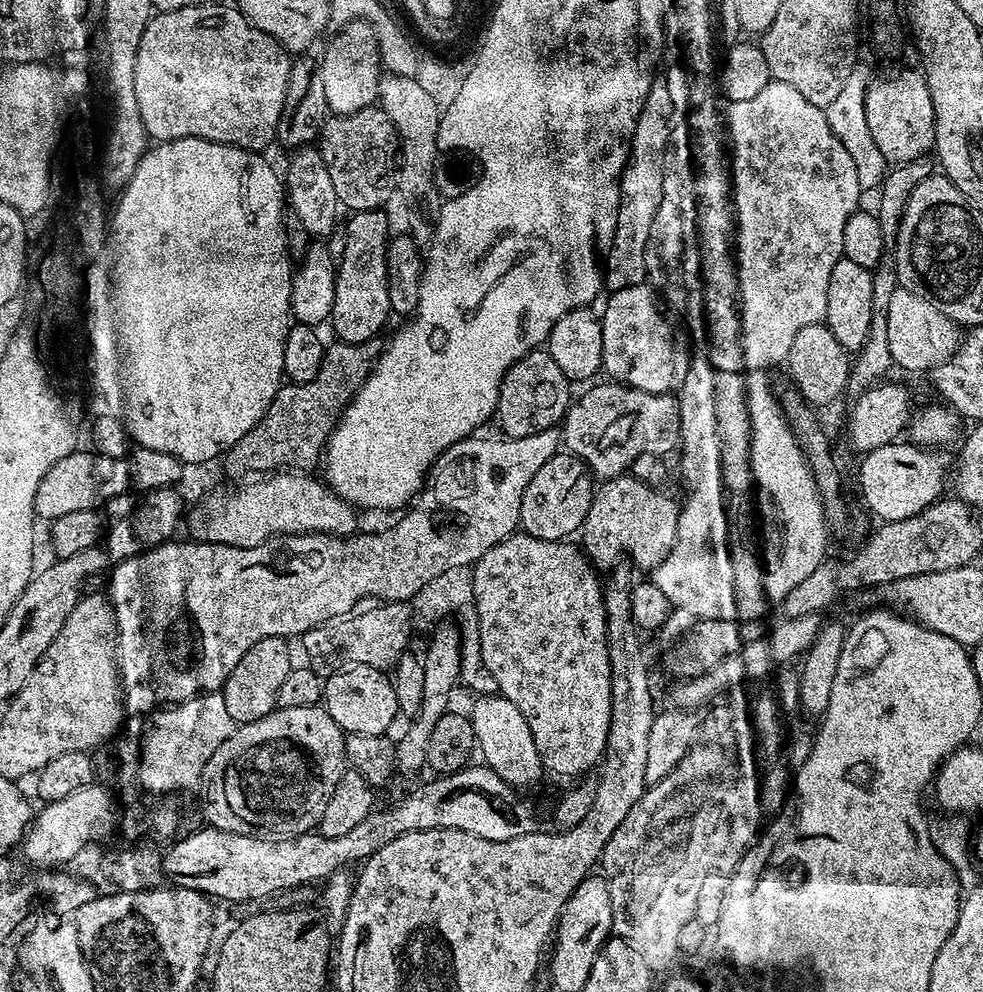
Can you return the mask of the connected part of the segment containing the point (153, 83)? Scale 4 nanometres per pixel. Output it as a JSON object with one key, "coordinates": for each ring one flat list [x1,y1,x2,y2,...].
{"coordinates":[[201,2,198,6,186,6,182,10,156,12,152,21,146,26,146,34,142,34,142,43,138,45,138,62,134,62,134,98,138,102,138,110,144,128,153,141,163,142,193,136,239,148,264,150,268,143,273,143,276,140,276,131,278,122,282,118,292,62,293,57,288,49,282,47,274,38,270,38,270,34,253,26,231,3,208,4,208,2]]}

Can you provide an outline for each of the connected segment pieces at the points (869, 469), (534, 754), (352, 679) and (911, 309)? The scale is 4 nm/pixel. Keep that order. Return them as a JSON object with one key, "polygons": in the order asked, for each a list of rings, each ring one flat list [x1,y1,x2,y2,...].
{"polygons":[[[897,442,878,446,878,450,870,450,859,457,860,473,856,480,860,483,860,496,865,506,877,516,877,521,910,518,945,495,950,460,942,453,940,450,925,450,911,442]],[[491,694,480,696,472,704,470,719,476,735,476,747,479,755,484,755,483,763,498,774,513,788,525,790,531,784,540,780,540,775,545,775,546,769,540,761,538,746,534,746,534,738,530,734,530,726,526,726,526,718,522,718,522,710,514,706,505,696]],[[354,666,343,668,340,672,333,672,324,681,324,699,322,707,338,722,338,726,345,734,354,735,380,735,389,731,387,729,395,720,398,720,399,706,398,698,395,697,395,686,387,671,370,666]],[[902,287,896,288,893,297,890,298,888,309,888,343,890,354,897,365,901,364,908,372,925,371,924,373,927,373,937,364,950,359,956,352,956,347,960,344,961,339,961,329,950,318,946,318,946,314,942,314,942,310,934,310,934,306,930,306,930,302,926,302,912,291]]]}

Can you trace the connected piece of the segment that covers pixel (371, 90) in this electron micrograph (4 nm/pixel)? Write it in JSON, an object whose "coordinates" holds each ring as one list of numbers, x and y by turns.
{"coordinates":[[355,20,351,24,341,27,336,34,337,36,329,42,328,49,324,52,324,57,319,57,318,83,321,90,326,94,329,113,345,116,346,114,354,114,363,108,371,108,377,103,382,65,377,29,367,20]]}

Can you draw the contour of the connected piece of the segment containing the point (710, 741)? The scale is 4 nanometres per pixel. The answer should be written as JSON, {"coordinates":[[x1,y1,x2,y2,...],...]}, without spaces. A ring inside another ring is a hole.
{"coordinates":[[726,706,714,709,705,720,703,717,696,739,687,750,684,758,660,782,645,787,642,798,638,798,638,802,634,802,634,806,630,810,630,814,626,814,622,826,618,826,618,830,614,830,610,842,606,842,604,854,600,857,598,864,601,869,604,867,602,875,607,880,608,889,610,890,612,930,619,939,626,941,630,946,634,946,634,950,638,950,638,954,642,954,642,962,646,962,649,972,659,974,659,972,666,971,675,962,676,956,679,957,681,955,680,947,678,946,678,933,682,931,682,926,686,926,686,922,696,919,698,893,702,887,702,881,709,874,731,873,732,869,739,864,745,852,752,847,757,839,756,819,761,819,762,816,760,810,762,768,759,768,757,761,759,762,758,750,755,746,755,729,752,727,749,715,747,713,742,714]]}

